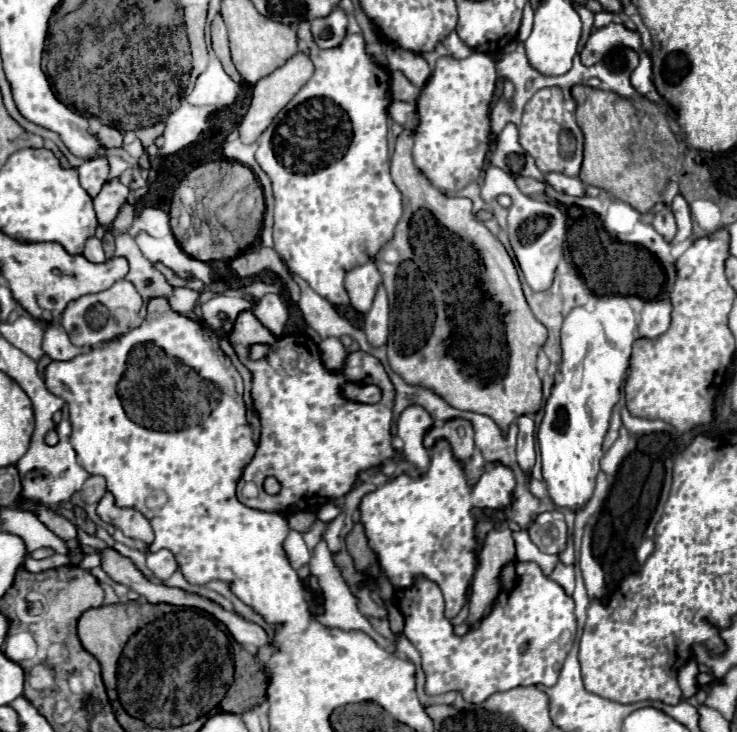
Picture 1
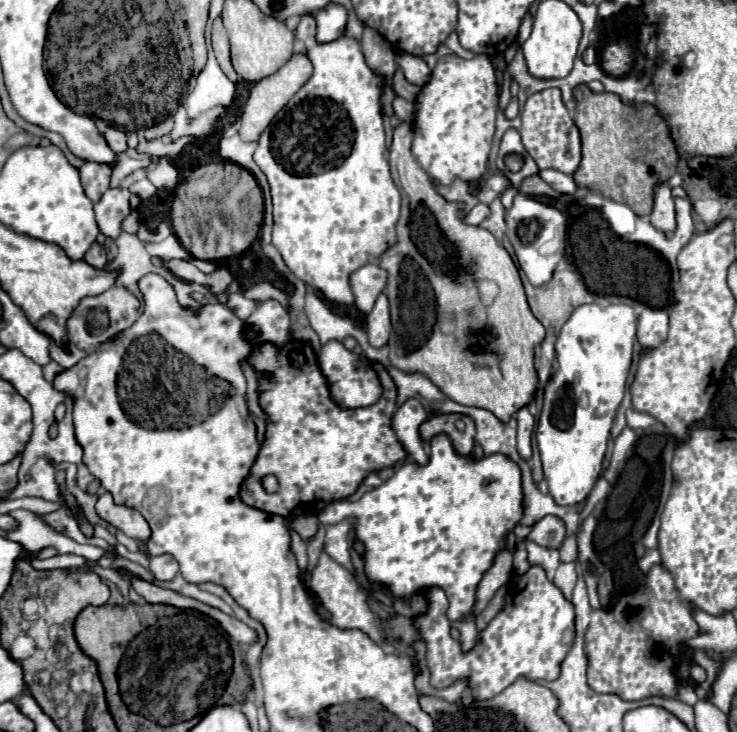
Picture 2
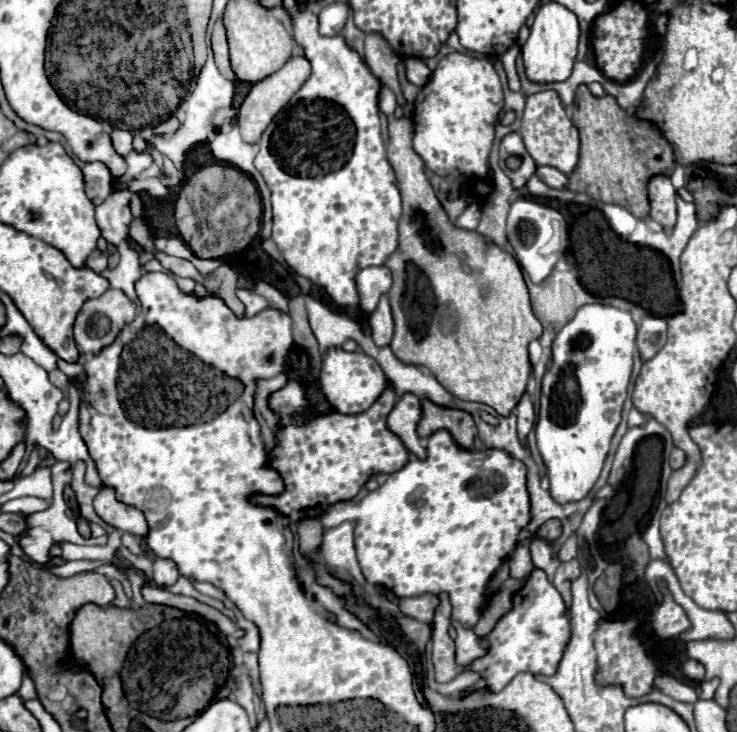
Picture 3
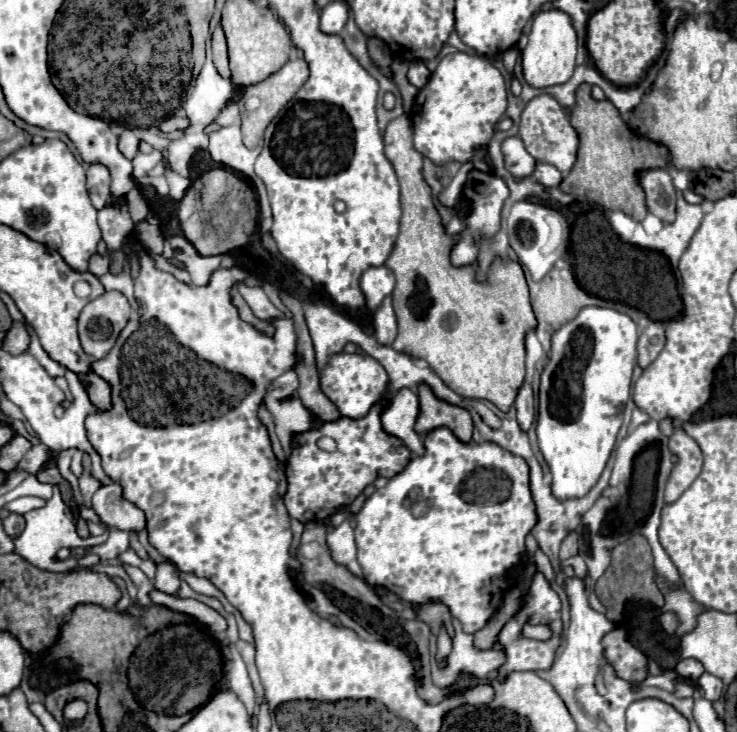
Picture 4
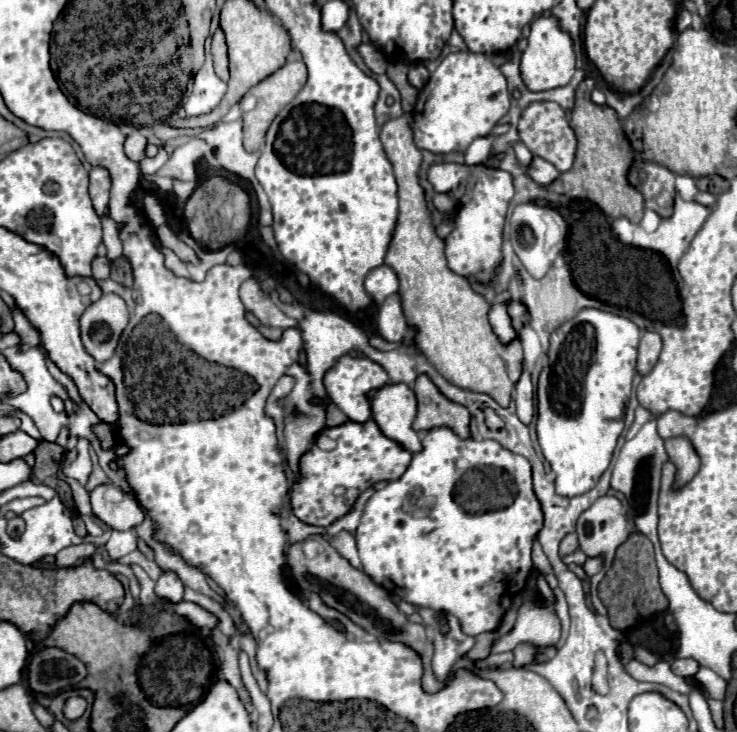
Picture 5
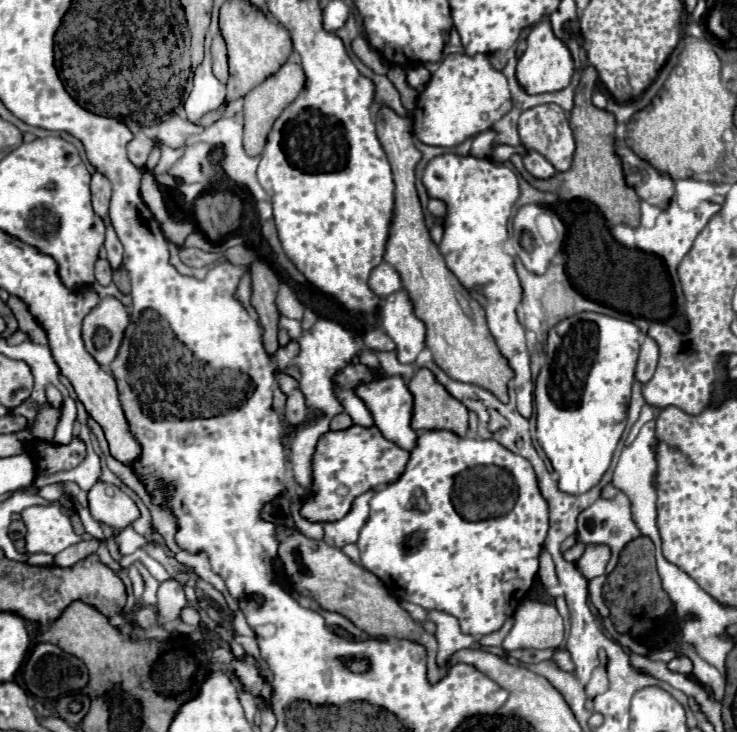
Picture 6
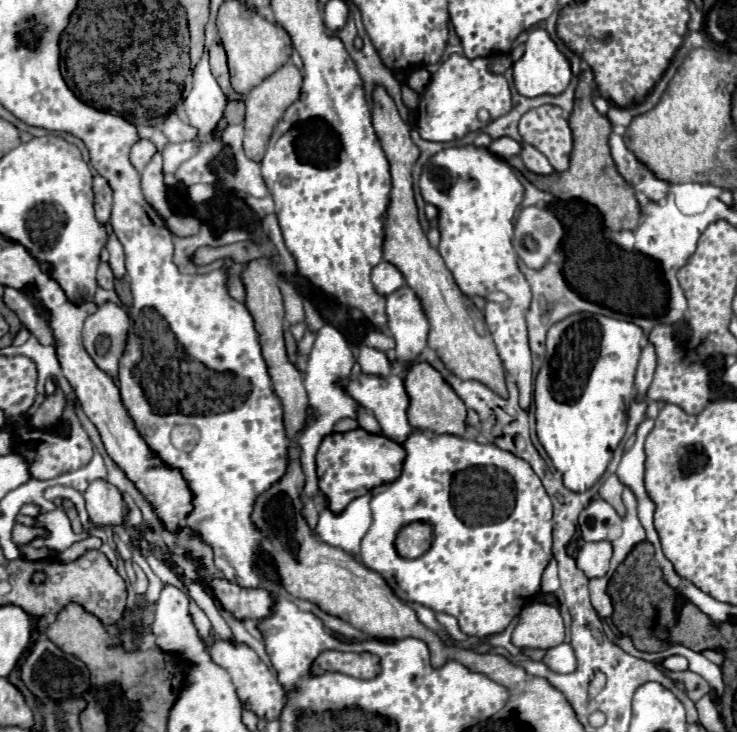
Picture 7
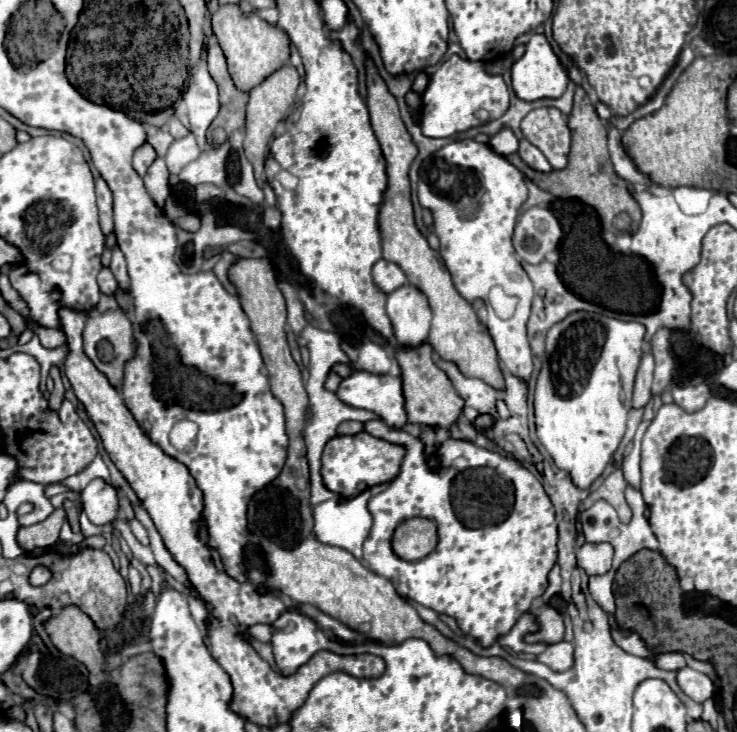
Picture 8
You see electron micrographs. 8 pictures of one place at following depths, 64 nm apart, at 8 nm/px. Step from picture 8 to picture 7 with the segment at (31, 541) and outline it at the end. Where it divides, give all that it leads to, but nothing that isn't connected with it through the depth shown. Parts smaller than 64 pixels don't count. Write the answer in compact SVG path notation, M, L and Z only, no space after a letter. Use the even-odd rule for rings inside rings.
M14 524L14 530L12 530L12 542L14 542L16 546L28 544L28 542L32 540L32 536L36 536L36 528L24 526L24 524Z

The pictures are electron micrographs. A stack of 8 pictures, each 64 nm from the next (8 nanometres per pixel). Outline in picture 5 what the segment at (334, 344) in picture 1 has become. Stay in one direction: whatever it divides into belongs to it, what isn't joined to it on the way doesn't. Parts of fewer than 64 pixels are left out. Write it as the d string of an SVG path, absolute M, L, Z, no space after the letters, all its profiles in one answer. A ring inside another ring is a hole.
M340 356L324 376L324 386L330 402L334 402L352 422L364 422L370 418L368 392L380 390L384 384L388 384L386 370L366 356Z

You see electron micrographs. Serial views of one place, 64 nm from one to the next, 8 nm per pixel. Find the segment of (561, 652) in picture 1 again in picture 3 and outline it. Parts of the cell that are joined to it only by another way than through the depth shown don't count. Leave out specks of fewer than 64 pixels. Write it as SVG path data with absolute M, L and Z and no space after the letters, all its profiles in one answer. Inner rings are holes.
M534 568L526 584L512 596L512 610L502 616L487 637L488 652L470 664L486 680L490 692L500 692L518 672L552 676L570 640L570 616L560 592L548 582L544 570ZM438 594L438 600L440 604L432 620L432 664L436 670L436 682L450 682L454 676L468 670L468 666L456 662L456 646L448 633L452 610L448 595Z

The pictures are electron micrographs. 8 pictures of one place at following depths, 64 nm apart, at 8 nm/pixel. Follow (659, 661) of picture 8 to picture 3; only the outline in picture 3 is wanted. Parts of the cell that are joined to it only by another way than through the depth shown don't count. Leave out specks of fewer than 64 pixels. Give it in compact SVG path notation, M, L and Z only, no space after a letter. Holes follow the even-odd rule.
M686 660L682 664L682 672L692 682L702 682L704 680L704 666L700 662L696 662L696 660Z

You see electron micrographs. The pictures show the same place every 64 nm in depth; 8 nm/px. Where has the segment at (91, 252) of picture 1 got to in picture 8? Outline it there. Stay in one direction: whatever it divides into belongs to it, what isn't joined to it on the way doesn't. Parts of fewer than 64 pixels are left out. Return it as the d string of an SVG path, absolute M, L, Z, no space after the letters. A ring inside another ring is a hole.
M102 268L100 274L98 274L98 286L100 286L100 292L104 294L114 294L114 290L118 288L118 282L116 278L112 276L110 268Z

